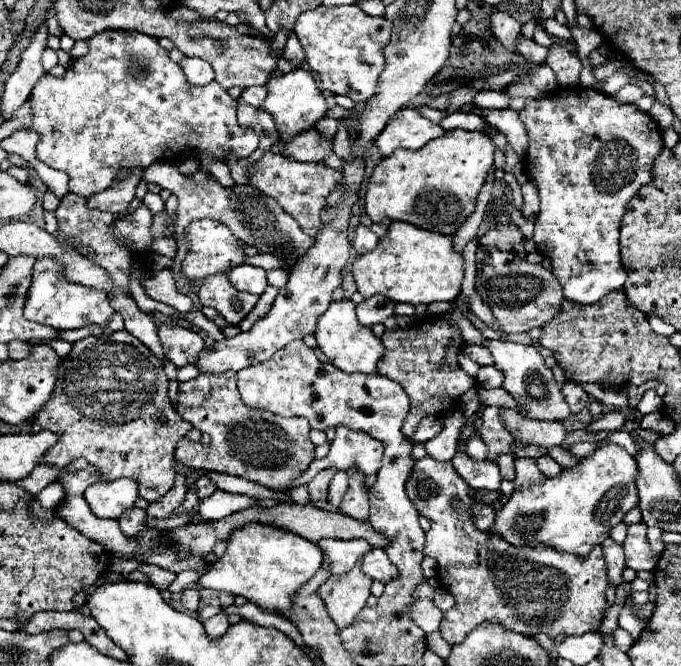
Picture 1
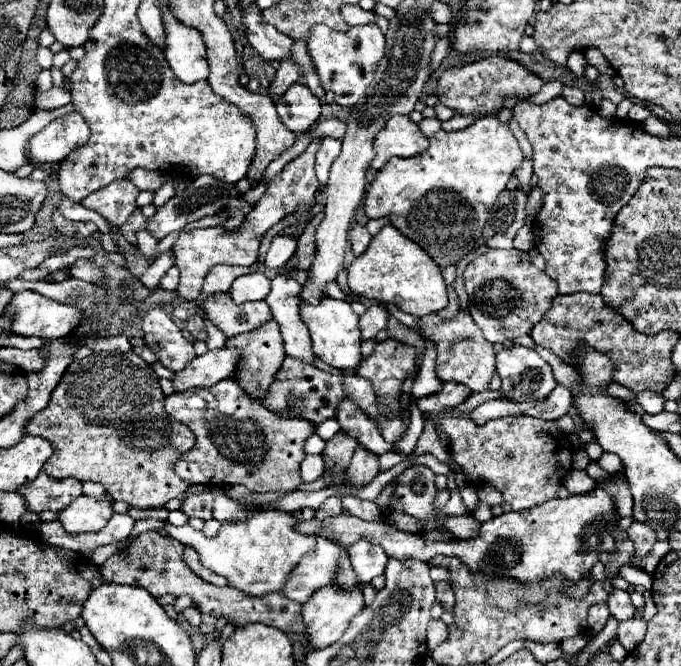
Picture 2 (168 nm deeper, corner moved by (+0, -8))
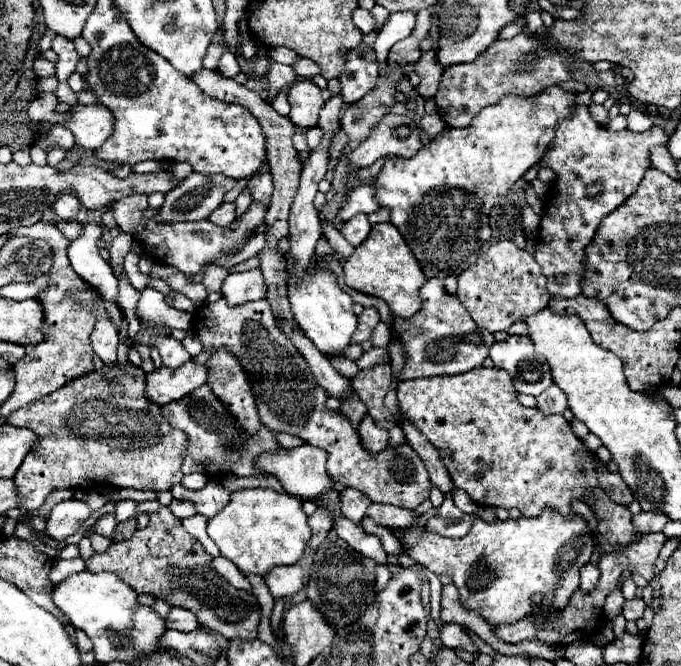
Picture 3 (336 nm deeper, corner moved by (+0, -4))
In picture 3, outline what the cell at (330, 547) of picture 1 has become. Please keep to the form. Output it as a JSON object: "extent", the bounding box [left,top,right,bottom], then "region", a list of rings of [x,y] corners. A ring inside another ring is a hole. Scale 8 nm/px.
{"extent":[264,564,306,598],"region":[[[300,564],[274,568],[264,580],[274,598],[288,598],[306,588],[306,572]]]}

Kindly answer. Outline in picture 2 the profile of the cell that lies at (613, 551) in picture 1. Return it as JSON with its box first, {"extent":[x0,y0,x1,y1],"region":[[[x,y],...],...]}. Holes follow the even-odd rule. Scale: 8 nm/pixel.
{"extent":[607,590,634,622],"region":[[[612,590],[610,592],[607,605],[610,614],[619,622],[634,617],[634,608],[630,604],[630,594],[624,590]]]}

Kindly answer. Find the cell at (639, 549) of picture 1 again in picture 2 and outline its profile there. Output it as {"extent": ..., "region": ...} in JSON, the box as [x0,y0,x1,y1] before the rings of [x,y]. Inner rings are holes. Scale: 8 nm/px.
{"extent":[628,520,658,558],"region":[[[636,520],[628,528],[628,538],[634,542],[634,548],[636,548],[636,552],[638,552],[640,558],[644,554],[648,554],[652,550],[652,546],[656,544],[656,540],[658,540],[656,532],[650,526],[646,526],[642,522],[636,522]]]}

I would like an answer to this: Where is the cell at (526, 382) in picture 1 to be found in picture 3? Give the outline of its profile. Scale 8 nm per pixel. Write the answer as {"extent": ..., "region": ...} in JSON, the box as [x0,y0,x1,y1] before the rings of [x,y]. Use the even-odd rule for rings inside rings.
{"extent":[490,336,552,396],"region":[[[508,336],[508,340],[496,342],[490,348],[490,358],[496,368],[502,368],[512,376],[516,392],[538,396],[552,386],[550,366],[544,356],[534,350],[528,336]]]}

